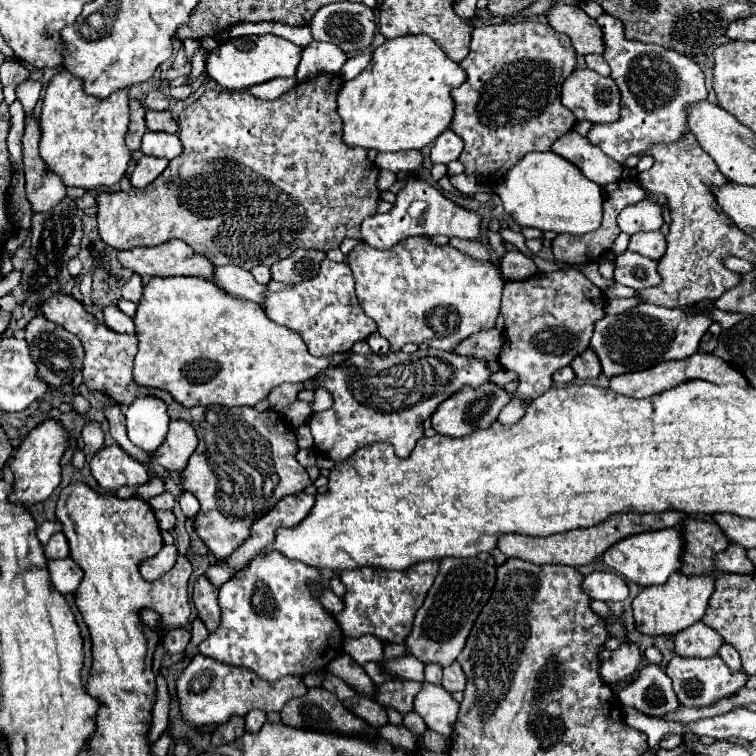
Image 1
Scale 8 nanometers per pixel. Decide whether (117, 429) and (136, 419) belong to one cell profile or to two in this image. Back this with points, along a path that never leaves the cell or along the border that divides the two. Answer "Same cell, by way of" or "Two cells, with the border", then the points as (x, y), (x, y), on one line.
Two cells, with the border (124, 409), (126, 431), (129, 440), (135, 446), (142, 448), (145, 452), (152, 455)

